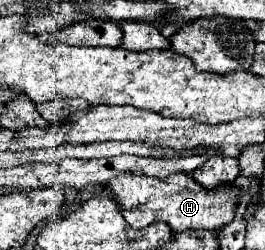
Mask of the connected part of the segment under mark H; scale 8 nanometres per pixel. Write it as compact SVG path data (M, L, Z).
M119 173L113 177L107 187L113 193L125 221L135 227L143 229L155 221L165 221L175 233L185 229L219 229L233 221L235 205L237 205L237 189L235 185L223 185L219 189L203 189L193 177L185 173L169 175L167 179L157 179L139 173Z

